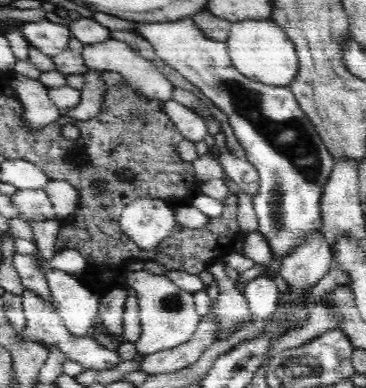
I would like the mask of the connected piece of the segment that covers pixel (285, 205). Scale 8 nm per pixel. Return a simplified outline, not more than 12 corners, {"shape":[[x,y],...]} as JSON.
{"shape":[[192,17],[134,32],[229,118],[272,265],[320,231],[335,159],[288,86]]}

